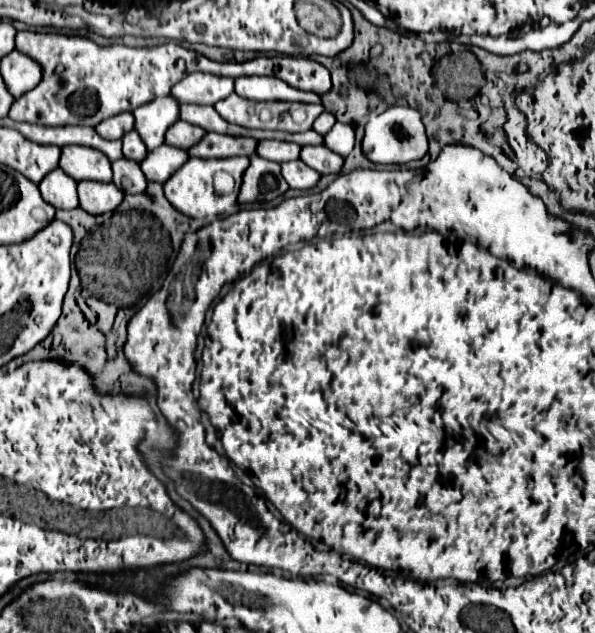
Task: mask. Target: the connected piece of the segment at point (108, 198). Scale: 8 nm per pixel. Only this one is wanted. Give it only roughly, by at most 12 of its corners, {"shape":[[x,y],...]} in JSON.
{"shape":[[78,182],[80,208],[112,212],[124,192],[110,182]]}

